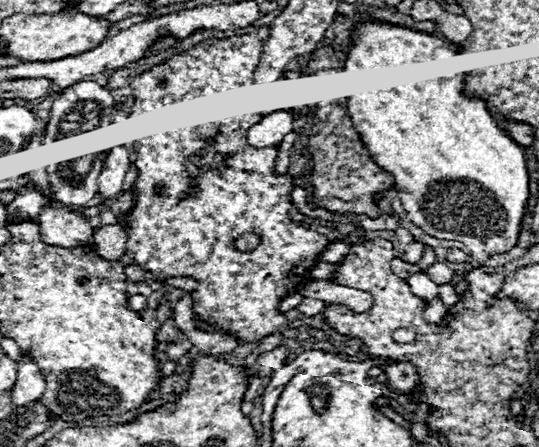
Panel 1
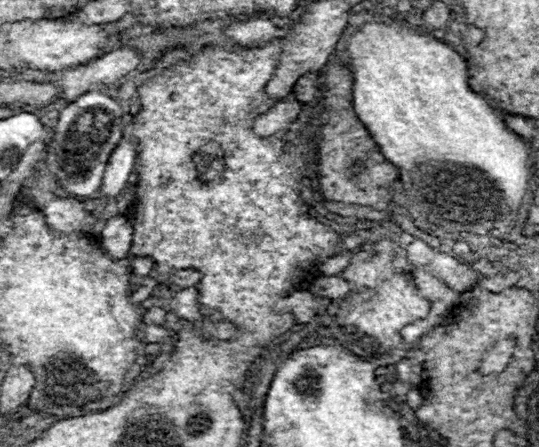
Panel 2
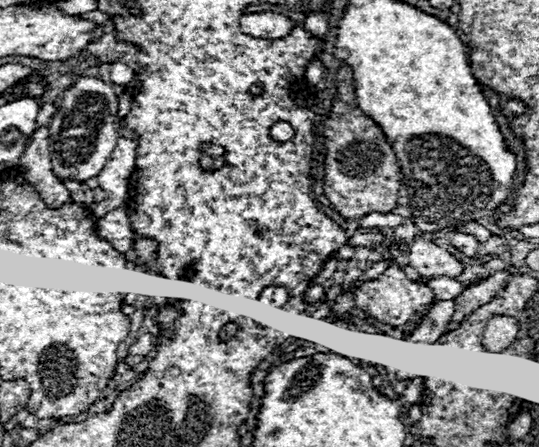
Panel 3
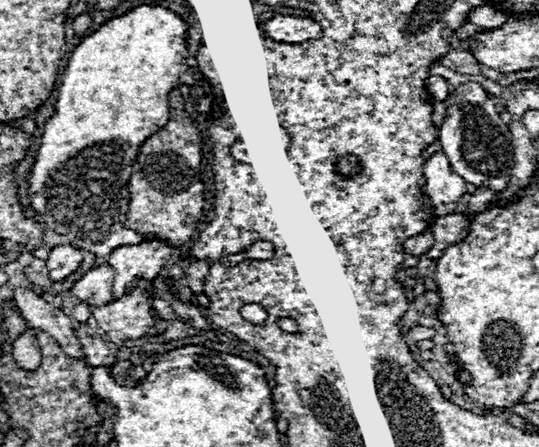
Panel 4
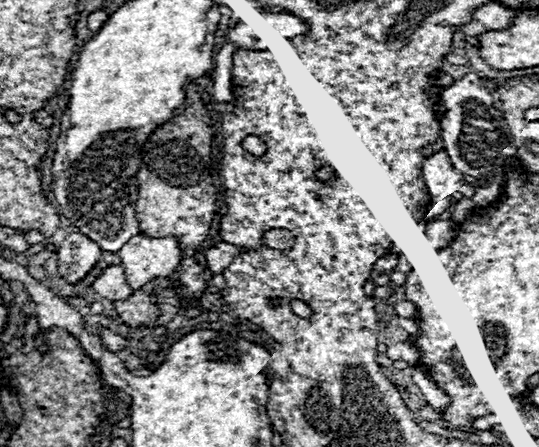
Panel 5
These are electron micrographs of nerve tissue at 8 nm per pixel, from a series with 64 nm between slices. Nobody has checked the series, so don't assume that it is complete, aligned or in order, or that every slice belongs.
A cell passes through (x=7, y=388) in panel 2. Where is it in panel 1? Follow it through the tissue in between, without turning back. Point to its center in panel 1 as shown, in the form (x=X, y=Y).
(x=30, y=386)

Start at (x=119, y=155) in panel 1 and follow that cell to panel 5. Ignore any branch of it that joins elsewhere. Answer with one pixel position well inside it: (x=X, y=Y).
(x=444, y=181)

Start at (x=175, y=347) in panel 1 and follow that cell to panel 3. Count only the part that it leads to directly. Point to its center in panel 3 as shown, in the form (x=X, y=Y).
(x=144, y=344)

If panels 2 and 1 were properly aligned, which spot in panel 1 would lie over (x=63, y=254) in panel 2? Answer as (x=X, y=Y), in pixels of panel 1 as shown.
(x=57, y=261)

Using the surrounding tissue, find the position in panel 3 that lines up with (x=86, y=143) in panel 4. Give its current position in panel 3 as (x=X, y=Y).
(x=444, y=128)

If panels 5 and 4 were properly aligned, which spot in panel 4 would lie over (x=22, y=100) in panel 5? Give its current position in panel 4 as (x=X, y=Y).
(x=11, y=107)

